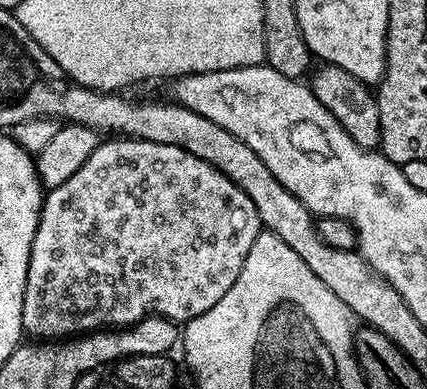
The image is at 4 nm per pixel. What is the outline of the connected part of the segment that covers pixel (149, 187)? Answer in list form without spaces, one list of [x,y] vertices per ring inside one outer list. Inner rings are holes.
[[[116,142],[102,148],[88,164],[69,182],[54,185],[47,197],[47,208],[41,218],[41,226],[37,230],[37,244],[33,246],[33,260],[29,270],[29,286],[25,294],[23,307],[23,322],[35,334],[71,334],[84,326],[106,325],[112,321],[122,321],[124,318],[135,317],[139,313],[149,313],[158,310],[176,318],[200,312],[213,306],[233,286],[237,274],[241,274],[241,266],[245,266],[245,257],[253,250],[253,242],[261,234],[257,214],[249,204],[249,198],[237,190],[213,170],[201,158],[193,158],[189,150],[181,150],[181,146],[161,145],[144,142]]]

